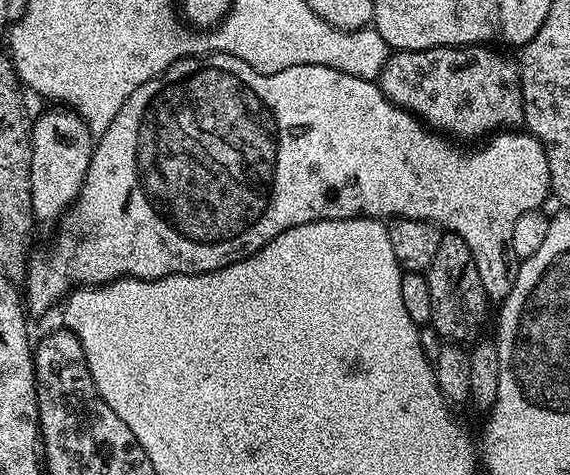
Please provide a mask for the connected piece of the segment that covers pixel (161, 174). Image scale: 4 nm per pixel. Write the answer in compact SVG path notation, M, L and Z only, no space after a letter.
M227 53L191 55L182 58L174 65L169 65L159 77L154 77L148 83L136 87L136 91L132 91L132 95L128 95L128 99L120 107L116 119L112 119L108 131L104 131L97 138L82 190L78 192L73 205L57 222L58 234L54 237L54 245L40 250L39 253L29 254L24 278L24 305L31 314L46 313L54 304L57 306L71 292L72 287L106 285L109 281L119 281L121 277L139 277L141 281L155 281L161 277L171 277L181 273L211 273L260 251L260 247L276 239L276 235L292 227L300 227L313 221L331 221L349 217L375 219L407 217L417 221L428 221L456 234L460 239L464 239L464 243L468 243L468 251L472 251L472 259L476 263L476 271L480 271L480 283L484 283L486 296L491 302L498 303L509 293L511 296L515 292L518 280L519 270L513 265L516 258L510 251L516 219L520 219L520 215L533 209L541 210L546 197L548 201L550 196L548 155L541 143L528 131L499 131L487 136L473 147L463 147L449 136L424 127L423 122L414 114L387 99L382 94L381 87L374 81L365 81L356 75L348 75L332 67L317 65L288 67L288 71L261 73L248 67L248 63Z

